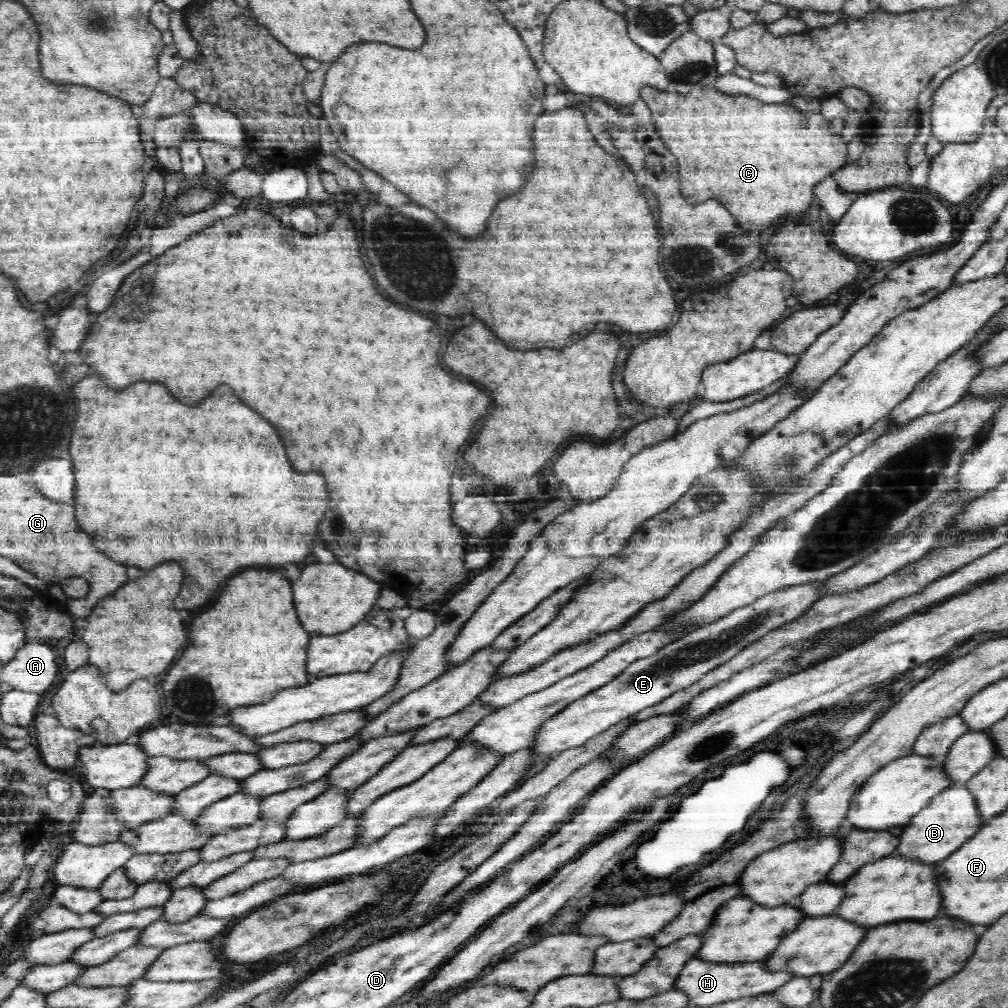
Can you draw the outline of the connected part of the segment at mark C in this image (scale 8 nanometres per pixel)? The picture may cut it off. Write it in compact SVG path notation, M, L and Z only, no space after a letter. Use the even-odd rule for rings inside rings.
M650 85L642 88L641 97L651 110L657 133L678 158L680 190L690 204L716 198L730 208L740 228L764 232L782 214L808 212L814 186L846 166L846 143L831 129L831 122L822 113L804 115L785 102L766 103L745 94L725 94L717 88L702 88L682 94L674 90L662 91Z

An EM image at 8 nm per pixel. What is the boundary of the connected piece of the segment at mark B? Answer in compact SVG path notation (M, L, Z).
M954 784L943 789L930 801L926 809L906 822L908 826L904 826L906 830L898 842L898 854L908 856L908 859L922 860L926 864L944 860L950 856L950 852L956 852L982 826L982 819L978 820L980 813L974 804L974 797L964 784Z

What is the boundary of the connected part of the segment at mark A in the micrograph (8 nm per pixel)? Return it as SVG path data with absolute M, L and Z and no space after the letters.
M26 643L21 646L14 655L12 660L5 663L1 670L1 680L10 684L16 690L43 693L48 690L50 684L54 684L52 680L56 680L58 674L58 666L56 666L56 650L52 650L49 643Z

